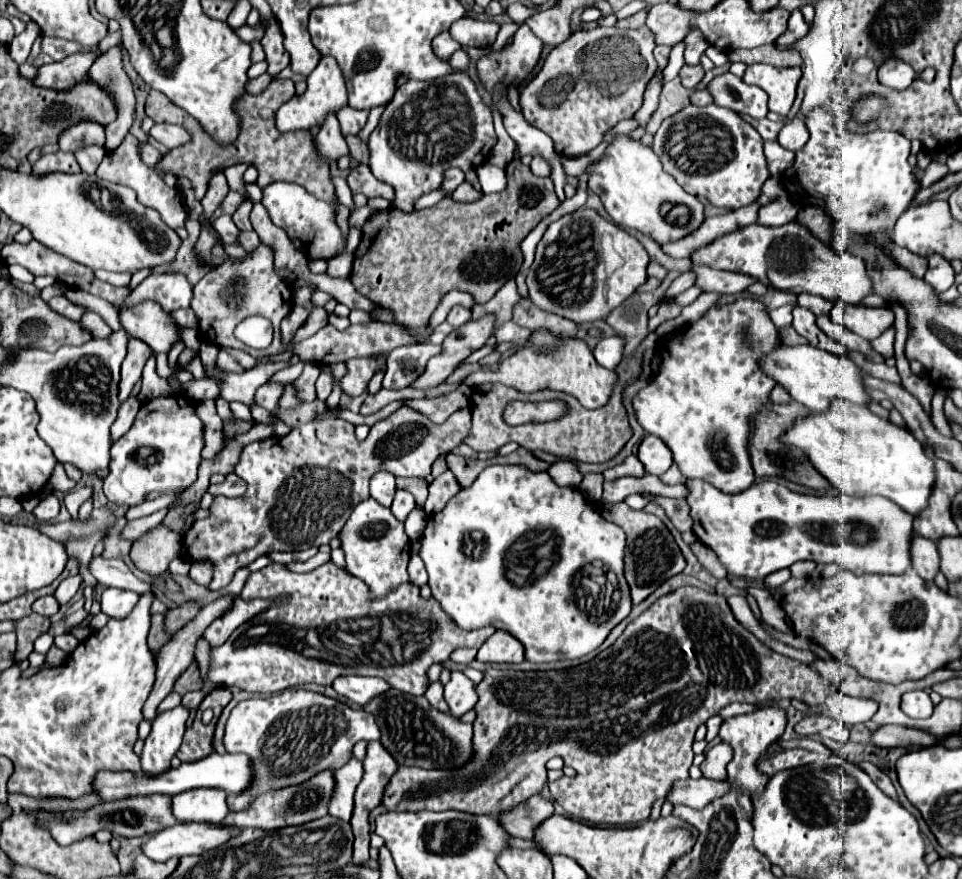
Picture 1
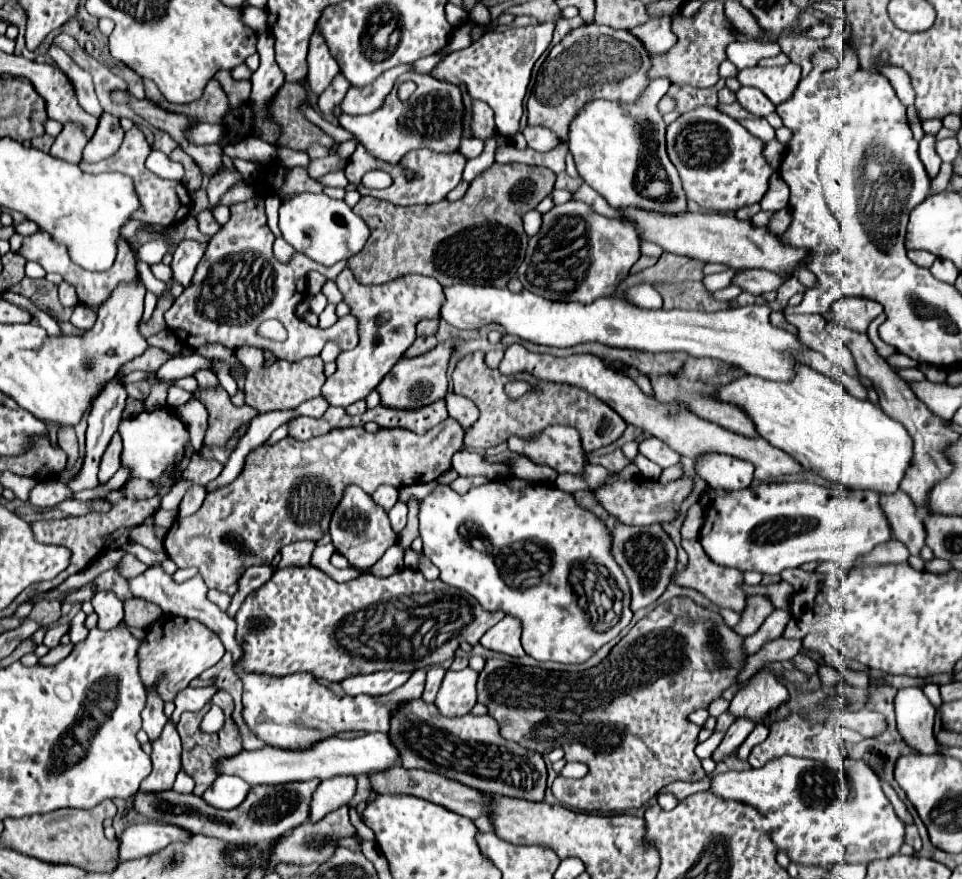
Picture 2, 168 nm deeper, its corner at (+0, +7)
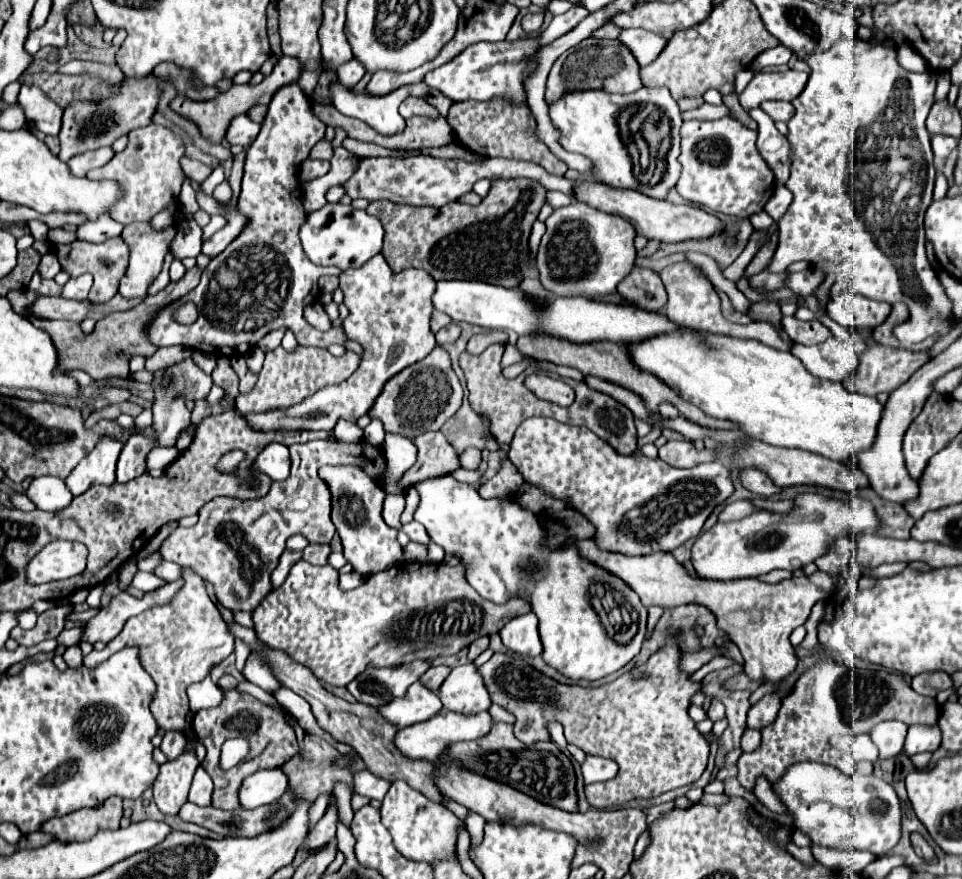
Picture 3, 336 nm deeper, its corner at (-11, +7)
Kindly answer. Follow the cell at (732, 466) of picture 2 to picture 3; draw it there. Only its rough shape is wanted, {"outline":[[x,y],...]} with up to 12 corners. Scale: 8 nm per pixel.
{"outline":[[758,468],[740,474],[744,488],[770,498],[780,488]]}

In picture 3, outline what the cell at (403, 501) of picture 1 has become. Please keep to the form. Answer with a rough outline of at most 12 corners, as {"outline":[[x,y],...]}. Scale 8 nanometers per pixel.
{"outline":[[412,520],[402,530],[412,542],[428,546],[426,528]]}

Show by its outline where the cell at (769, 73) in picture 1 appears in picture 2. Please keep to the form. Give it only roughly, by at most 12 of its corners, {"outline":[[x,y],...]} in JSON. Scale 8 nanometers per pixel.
{"outline":[[801,66],[739,70],[743,86],[759,88],[775,106],[795,92]]}

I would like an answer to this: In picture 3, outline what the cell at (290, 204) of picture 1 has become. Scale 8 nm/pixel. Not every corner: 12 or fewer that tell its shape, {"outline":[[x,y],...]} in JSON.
{"outline":[[340,202],[300,228],[318,266],[360,268],[382,250],[376,216]]}

